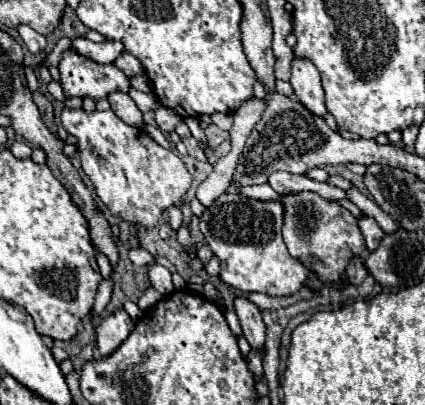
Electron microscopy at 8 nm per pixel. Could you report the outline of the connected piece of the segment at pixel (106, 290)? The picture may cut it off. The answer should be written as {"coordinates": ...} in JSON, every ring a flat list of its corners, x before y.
{"coordinates":[[104,279,98,287,98,293,96,293,96,303,92,307,92,313,98,315,106,309,108,301,110,301,110,295,112,295,112,287,114,287,114,279]]}

